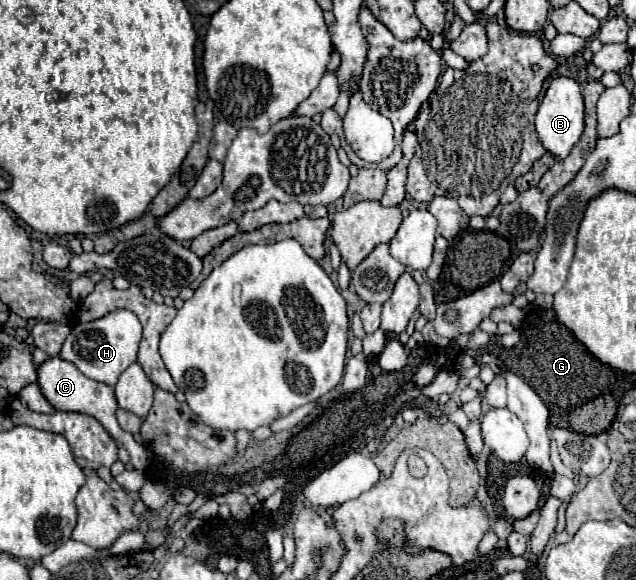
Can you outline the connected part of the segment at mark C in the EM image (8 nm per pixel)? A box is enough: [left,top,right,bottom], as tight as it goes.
[37,357,153,471]

